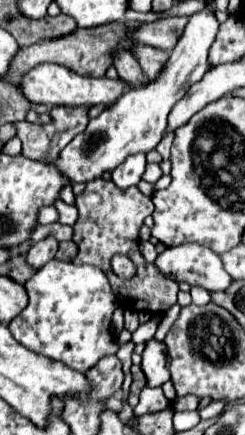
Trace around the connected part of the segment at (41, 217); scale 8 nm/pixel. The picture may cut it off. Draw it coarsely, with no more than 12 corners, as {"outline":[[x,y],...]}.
{"outline":[[54,206],[39,210],[41,225],[57,222],[59,214]]}

